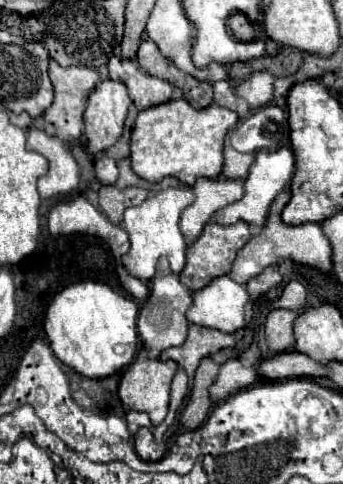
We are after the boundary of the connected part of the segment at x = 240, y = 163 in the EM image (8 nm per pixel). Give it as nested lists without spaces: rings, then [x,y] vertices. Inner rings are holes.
[[[229,138],[225,140],[225,164],[223,164],[223,176],[225,178],[245,178],[249,174],[249,164],[253,162],[253,154],[243,154],[237,152],[231,144]]]

